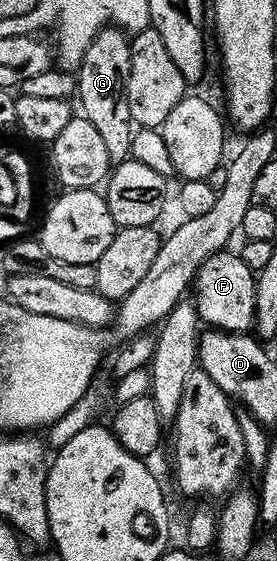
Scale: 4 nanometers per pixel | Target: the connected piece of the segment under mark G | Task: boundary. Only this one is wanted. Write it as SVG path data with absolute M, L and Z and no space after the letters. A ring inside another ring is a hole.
M116 26L98 32L89 44L76 70L76 98L80 100L82 115L100 133L107 147L111 167L129 159L134 123L127 100L128 66L131 62L130 40L127 33Z

